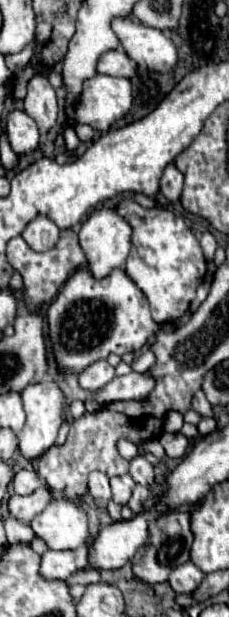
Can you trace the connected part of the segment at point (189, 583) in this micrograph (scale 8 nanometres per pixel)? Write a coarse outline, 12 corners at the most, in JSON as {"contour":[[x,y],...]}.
{"contour":[[191,561],[169,575],[175,593],[191,593],[205,573]]}

